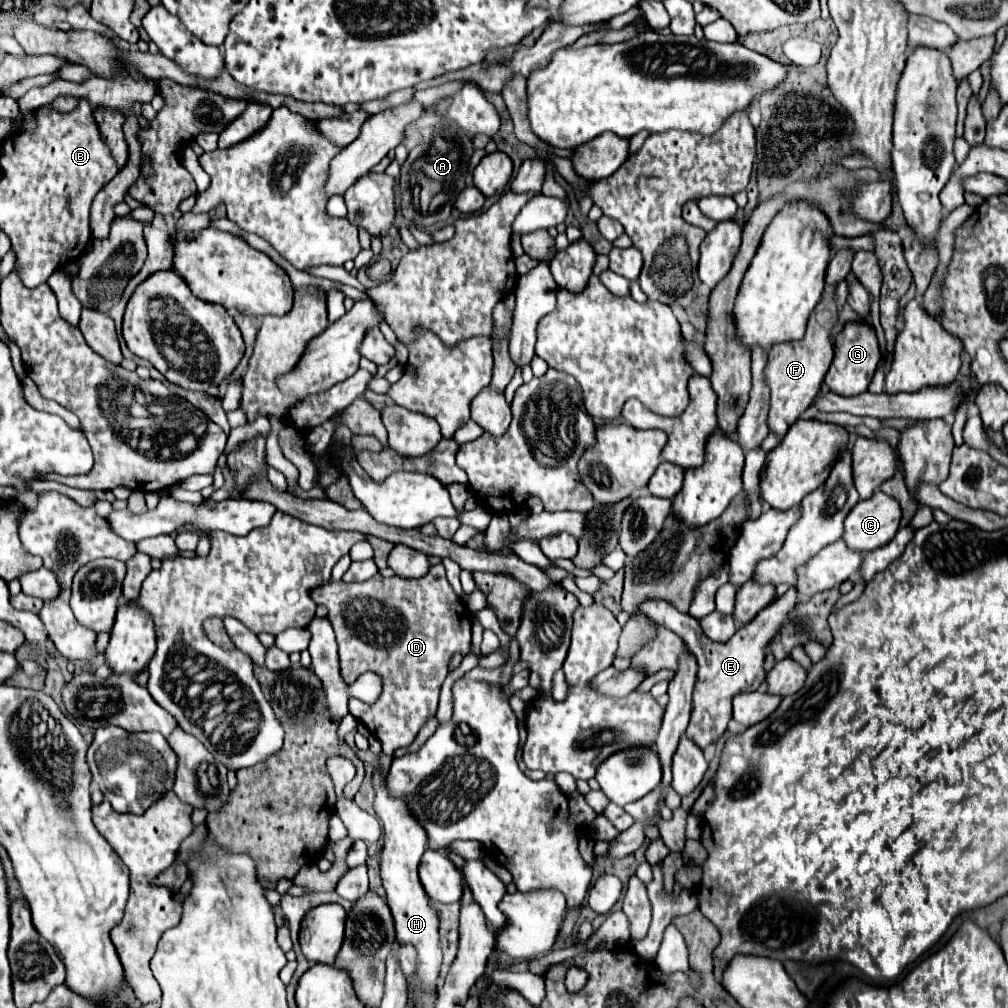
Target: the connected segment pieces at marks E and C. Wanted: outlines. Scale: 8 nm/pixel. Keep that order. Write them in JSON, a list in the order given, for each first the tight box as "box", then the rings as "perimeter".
[{"box":[640,587,798,747],"perimeter":[[[790,587],[782,597],[774,599],[768,607],[764,607],[750,623],[746,623],[742,629],[738,629],[730,641],[726,643],[710,643],[706,639],[706,635],[702,635],[700,623],[688,615],[688,613],[680,613],[672,603],[664,601],[664,599],[648,599],[640,605],[640,613],[650,617],[654,623],[664,625],[666,629],[674,631],[676,635],[680,635],[686,643],[686,647],[690,649],[690,653],[694,653],[694,657],[698,659],[698,681],[694,687],[694,701],[692,701],[692,717],[690,717],[690,725],[686,729],[686,737],[690,737],[698,747],[706,747],[712,741],[716,741],[724,731],[728,721],[732,719],[732,697],[744,691],[756,691],[760,687],[760,683],[764,681],[766,673],[764,673],[764,649],[770,645],[770,641],[780,635],[782,627],[788,623],[794,607],[798,603],[798,591],[794,587]]]},{"box":[844,491,902,551],"perimeter":[[[876,491],[870,499],[858,501],[844,521],[844,541],[854,551],[874,551],[892,541],[902,519],[900,503]]]}]

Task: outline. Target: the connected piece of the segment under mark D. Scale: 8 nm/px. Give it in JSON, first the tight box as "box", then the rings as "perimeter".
{"box":[314,563,472,757],"perimeter":[[[442,563],[432,565],[430,573],[420,579],[404,579],[398,575],[384,579],[380,573],[376,573],[366,583],[330,581],[326,587],[314,589],[314,601],[328,609],[328,621],[336,633],[342,677],[346,683],[354,683],[366,671],[374,671],[382,677],[382,693],[376,703],[368,705],[360,699],[349,699],[348,707],[350,715],[364,723],[368,731],[380,739],[384,755],[392,757],[398,747],[408,747],[416,739],[418,731],[428,723],[428,719],[436,715],[440,687],[448,675],[450,659],[456,653],[470,653],[472,619],[468,609],[460,603],[458,595],[450,587]]]}

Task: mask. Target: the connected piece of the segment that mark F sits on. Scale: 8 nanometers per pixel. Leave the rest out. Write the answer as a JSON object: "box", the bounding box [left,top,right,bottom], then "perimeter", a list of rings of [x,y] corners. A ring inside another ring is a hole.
{"box":[764,291,838,439],"perimeter":[[[832,291],[822,297],[818,307],[812,311],[808,319],[808,329],[804,339],[800,341],[788,341],[778,343],[768,351],[768,365],[764,369],[766,375],[766,387],[770,389],[770,407],[768,407],[768,429],[778,439],[782,439],[788,431],[788,427],[810,407],[814,395],[818,395],[818,389],[824,381],[824,375],[832,363],[834,351],[830,343],[830,329],[834,327],[838,319],[838,307],[832,301]],[[830,307],[830,313],[826,311]],[[828,315],[828,317],[824,317]]]}

